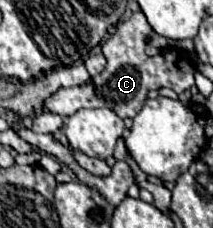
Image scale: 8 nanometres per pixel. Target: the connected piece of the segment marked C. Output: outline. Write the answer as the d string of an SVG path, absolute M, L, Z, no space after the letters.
M119 21L115 27L115 33L101 45L103 55L107 59L105 71L91 77L81 87L69 87L69 89L61 87L59 91L55 91L49 99L43 101L43 113L57 113L61 117L69 117L79 109L107 107L113 113L117 113L121 119L125 119L125 117L135 117L135 113L139 113L139 109L145 103L147 91L151 91L151 89L169 87L175 93L181 93L195 85L195 79L193 79L195 69L185 57L179 57L179 53L175 53L175 51L167 51L163 55L149 57L147 53L143 53L145 39L147 39L147 35L143 35L143 31L131 31L129 35L125 31L125 35L123 35L121 21Z

